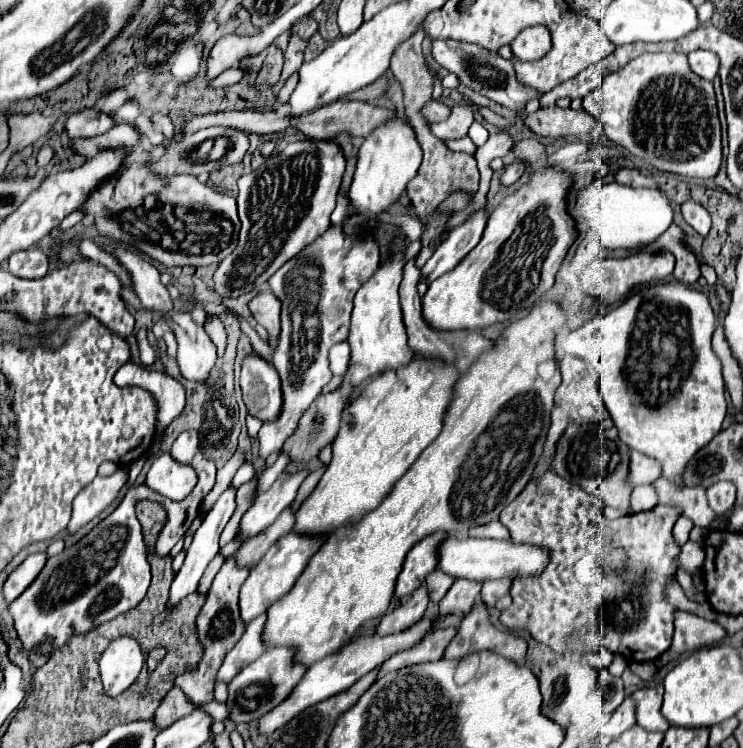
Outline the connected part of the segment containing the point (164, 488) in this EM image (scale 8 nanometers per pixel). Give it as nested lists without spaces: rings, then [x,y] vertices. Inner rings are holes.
[[[163,452],[153,460],[145,484],[171,500],[183,500],[197,484],[197,474],[189,464],[181,464]]]

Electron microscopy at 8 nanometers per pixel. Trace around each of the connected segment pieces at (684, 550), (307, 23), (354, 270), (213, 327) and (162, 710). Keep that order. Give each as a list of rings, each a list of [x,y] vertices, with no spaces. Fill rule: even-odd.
[[[687,542],[681,546],[681,554],[679,554],[679,568],[685,568],[691,572],[691,576],[699,574],[701,566],[705,560],[705,552],[703,552],[703,544],[701,542]]]
[[[307,16],[307,18],[303,18],[299,24],[295,24],[295,26],[291,28],[291,33],[297,34],[301,36],[305,42],[309,42],[315,30],[317,30],[317,22],[315,22],[315,20],[311,20],[311,18]]]
[[[337,224],[337,226],[329,226],[327,232],[323,232],[323,236],[319,236],[319,240],[311,242],[309,248],[303,248],[303,252],[299,252],[299,256],[293,256],[291,260],[287,260],[287,264],[283,264],[283,268],[279,268],[279,270],[269,278],[269,286],[271,286],[271,290],[273,290],[273,294],[281,300],[281,334],[279,334],[279,344],[277,344],[275,350],[273,350],[273,366],[275,366],[275,370],[277,370],[279,376],[281,376],[281,388],[283,388],[283,410],[281,410],[281,414],[279,414],[279,418],[277,418],[275,422],[265,422],[263,428],[259,430],[259,442],[261,442],[261,450],[259,450],[259,454],[261,454],[261,456],[269,456],[271,452],[279,452],[279,450],[283,448],[287,436],[291,436],[291,432],[295,432],[295,424],[299,422],[299,416],[309,408],[309,404],[311,404],[311,402],[321,394],[321,390],[329,384],[329,380],[331,380],[331,376],[333,376],[331,370],[329,370],[329,358],[327,358],[329,348],[331,348],[333,344],[337,344],[337,342],[347,340],[349,320],[351,320],[351,310],[353,310],[353,296],[355,296],[355,292],[361,288],[361,284],[367,282],[367,278],[379,268],[379,264],[381,264],[379,244],[377,244],[377,240],[375,240],[371,234],[367,234],[367,232],[345,234],[345,232],[343,232],[343,224]]]
[[[219,318],[209,320],[209,322],[205,324],[205,330],[207,330],[209,338],[213,340],[213,344],[217,346],[217,354],[223,356],[223,352],[225,352],[225,338],[227,338],[227,336],[225,336],[225,328],[223,328],[221,320],[219,320]]]
[[[171,690],[163,698],[161,706],[155,712],[155,726],[159,730],[163,730],[163,728],[171,726],[175,720],[179,720],[179,718],[187,716],[189,712],[193,712],[193,706],[189,702],[185,702],[185,700],[187,698],[185,698],[185,694],[181,690]]]

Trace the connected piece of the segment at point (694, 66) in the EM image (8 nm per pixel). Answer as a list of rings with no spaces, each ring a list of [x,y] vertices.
[[[695,50],[691,54],[687,54],[689,58],[689,66],[691,70],[701,76],[703,80],[713,80],[717,76],[719,70],[719,58],[713,52],[705,52],[705,50]]]

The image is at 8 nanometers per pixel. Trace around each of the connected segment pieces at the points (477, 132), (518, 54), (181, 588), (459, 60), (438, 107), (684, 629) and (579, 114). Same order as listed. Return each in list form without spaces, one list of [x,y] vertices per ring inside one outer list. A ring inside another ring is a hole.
[[[474,121],[468,130],[468,136],[479,147],[486,142],[489,132],[480,123]]]
[[[531,26],[517,34],[517,38],[511,42],[511,50],[517,60],[529,62],[539,60],[543,54],[547,54],[551,48],[551,34],[545,26]]]
[[[229,486],[229,488],[219,496],[219,500],[213,504],[213,508],[207,512],[205,520],[201,522],[201,526],[199,526],[197,532],[193,534],[193,542],[191,542],[191,546],[189,546],[189,550],[187,550],[185,562],[183,562],[181,570],[177,572],[173,584],[171,584],[171,596],[169,596],[169,604],[171,604],[171,606],[175,606],[179,600],[183,600],[185,596],[189,596],[191,592],[197,590],[197,584],[199,584],[199,580],[201,580],[207,564],[209,564],[211,558],[219,552],[219,536],[221,536],[227,520],[231,518],[233,510],[235,510],[235,492],[237,492],[237,490],[235,490],[233,486]]]
[[[433,40],[431,46],[431,56],[435,58],[435,62],[449,70],[451,74],[457,74],[459,82],[495,102],[499,102],[505,108],[511,110],[519,110],[525,108],[525,104],[539,96],[535,90],[523,86],[517,82],[515,78],[515,70],[513,70],[513,62],[501,58],[497,52],[487,52],[485,48],[479,48],[475,44],[465,44],[465,42],[457,42],[457,40]]]
[[[431,100],[425,108],[423,108],[423,116],[429,120],[429,122],[441,122],[449,116],[449,108],[443,104],[443,102],[435,102]]]
[[[677,610],[675,616],[675,636],[671,650],[673,652],[695,652],[701,646],[711,646],[721,642],[727,636],[725,628],[717,622],[707,622],[689,612]]]
[[[559,106],[539,108],[537,112],[527,114],[523,122],[529,130],[547,138],[581,136],[581,134],[589,134],[597,126],[597,122],[591,116],[587,116],[585,110],[559,108]]]

